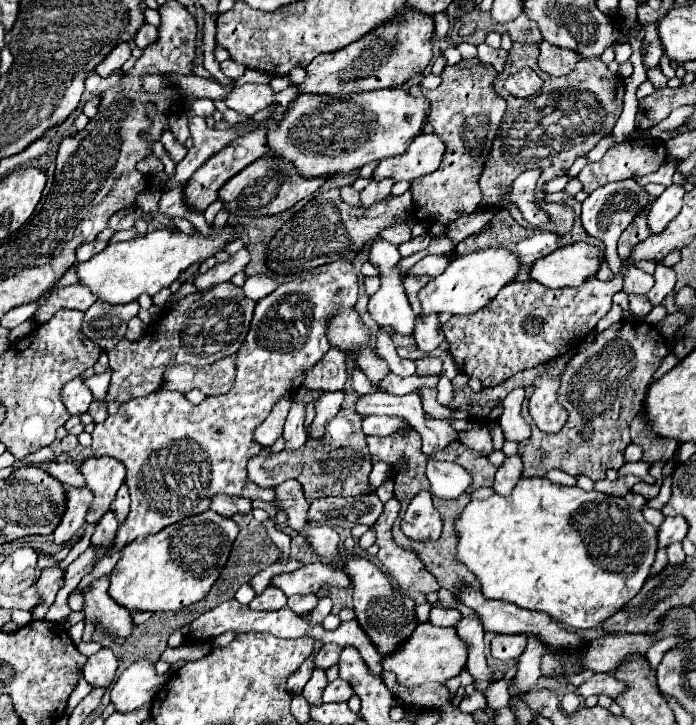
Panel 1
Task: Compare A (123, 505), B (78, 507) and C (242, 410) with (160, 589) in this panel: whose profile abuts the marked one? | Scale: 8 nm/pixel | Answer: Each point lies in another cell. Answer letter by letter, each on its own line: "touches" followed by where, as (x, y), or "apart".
A: apart
B: apart
C: touches (163, 527)

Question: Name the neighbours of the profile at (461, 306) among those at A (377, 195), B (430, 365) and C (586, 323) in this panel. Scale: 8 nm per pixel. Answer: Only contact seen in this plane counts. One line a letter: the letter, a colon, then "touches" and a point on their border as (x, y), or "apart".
A: apart
B: apart
C: touches (486, 304)

